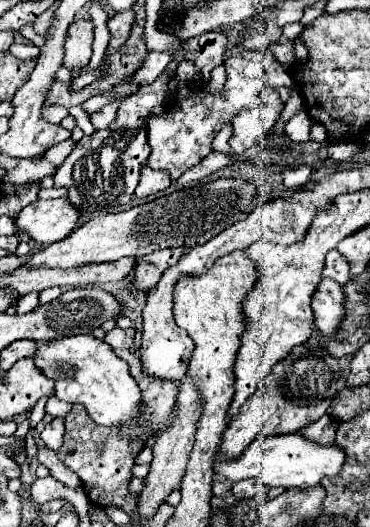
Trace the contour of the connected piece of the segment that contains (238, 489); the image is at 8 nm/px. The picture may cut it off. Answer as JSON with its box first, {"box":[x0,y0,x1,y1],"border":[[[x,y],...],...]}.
{"box":[231,478,269,500],"border":[[[249,478],[249,480],[241,480],[241,482],[235,482],[233,488],[231,488],[231,494],[233,494],[237,500],[241,500],[241,498],[253,498],[253,496],[259,494],[259,492],[267,494],[269,488],[267,488],[265,484],[261,484],[259,480],[253,480],[253,478]]]}

